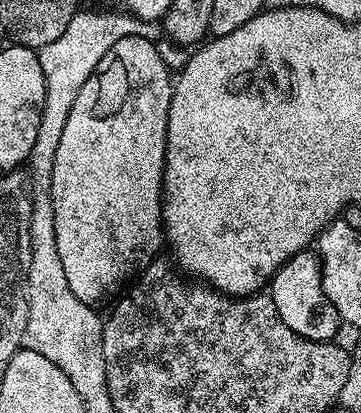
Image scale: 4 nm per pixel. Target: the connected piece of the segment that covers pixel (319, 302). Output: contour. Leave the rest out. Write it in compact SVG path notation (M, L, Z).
M312 248L287 259L269 282L267 292L275 303L275 311L279 311L279 319L283 319L283 323L287 323L287 327L291 327L295 335L303 335L303 339L312 341L333 341L336 338L339 318L323 291L321 260Z

